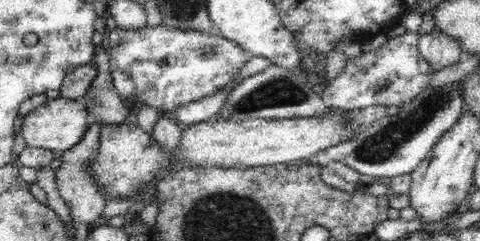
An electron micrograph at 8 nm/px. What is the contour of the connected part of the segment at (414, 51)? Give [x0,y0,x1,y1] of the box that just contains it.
[322,31,436,114]

